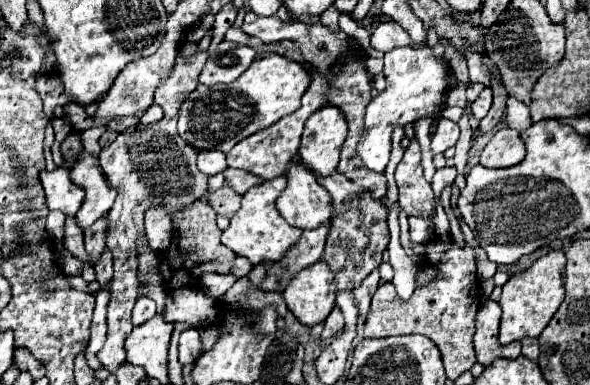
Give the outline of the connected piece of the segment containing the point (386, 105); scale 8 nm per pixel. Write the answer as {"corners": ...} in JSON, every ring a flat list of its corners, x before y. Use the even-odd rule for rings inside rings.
{"corners":[[424,44,422,48,400,46,384,54,384,76,386,76,386,88,378,92,378,96,372,98,370,104,366,106,364,134,360,136,360,142,358,142,358,156,364,168,380,174,388,164,392,132,396,128,416,126,420,118,434,116,442,108,444,104,442,96,448,90,450,64,444,58,434,56,432,46,428,44]]}

